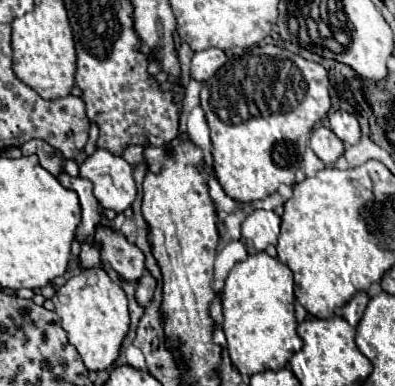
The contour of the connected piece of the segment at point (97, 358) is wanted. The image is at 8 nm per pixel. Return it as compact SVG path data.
M104 268L78 270L62 288L56 290L54 310L62 320L62 328L68 332L70 344L80 352L88 370L106 370L118 358L120 344L128 332L128 300L118 282L114 282Z

